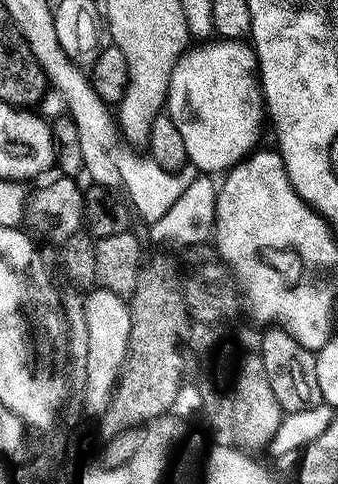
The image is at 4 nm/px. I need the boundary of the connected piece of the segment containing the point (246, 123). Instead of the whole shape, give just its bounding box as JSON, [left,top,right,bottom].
[165,39,264,174]

